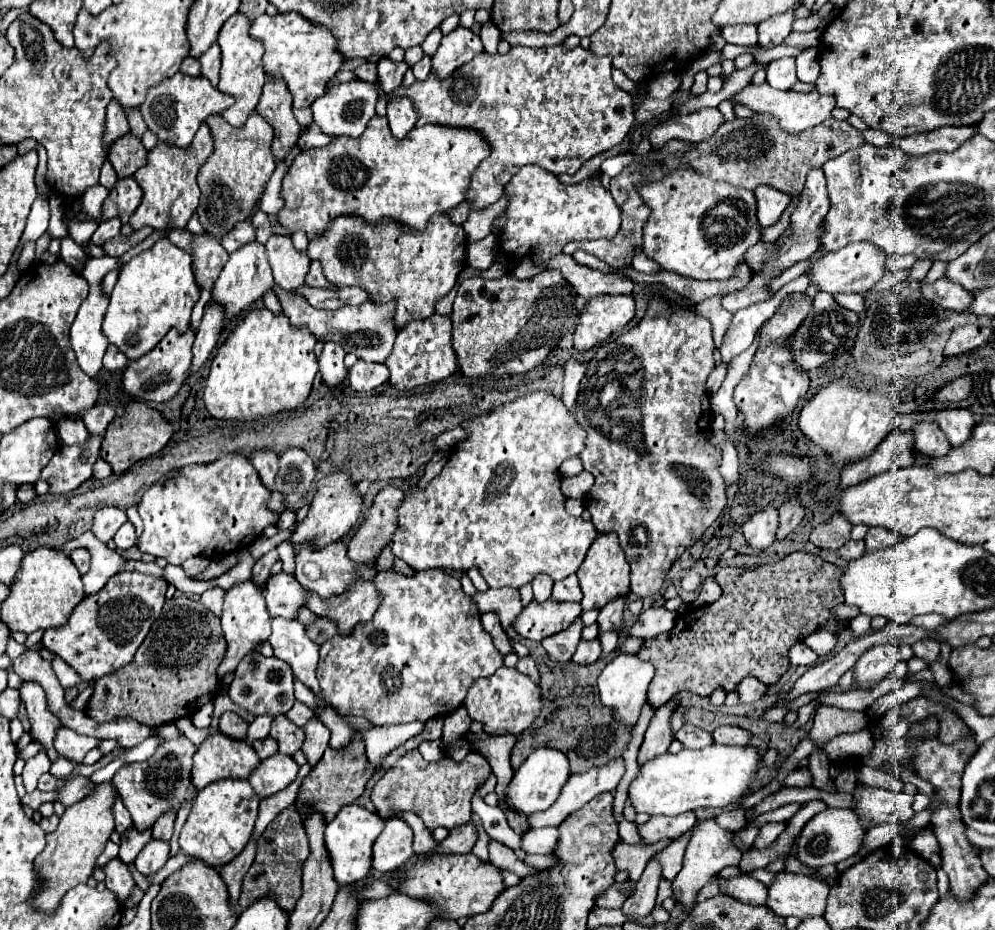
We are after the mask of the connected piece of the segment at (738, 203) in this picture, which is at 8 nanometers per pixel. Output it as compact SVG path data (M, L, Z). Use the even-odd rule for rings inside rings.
M679 167L661 181L635 185L643 203L651 209L643 225L643 253L665 271L699 281L727 281L745 253L761 239L755 193L727 181L713 181L691 167Z

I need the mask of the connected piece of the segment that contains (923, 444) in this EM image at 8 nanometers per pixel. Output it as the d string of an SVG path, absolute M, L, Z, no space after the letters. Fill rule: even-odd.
M917 423L913 427L915 449L927 457L943 457L949 453L951 443L937 423Z

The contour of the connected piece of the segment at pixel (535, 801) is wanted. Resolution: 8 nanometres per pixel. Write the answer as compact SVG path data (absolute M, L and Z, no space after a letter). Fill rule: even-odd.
M537 749L533 751L527 761L513 773L513 779L505 791L505 807L509 811L521 813L521 815L531 815L535 811L545 811L549 809L555 799L559 797L561 787L565 785L565 781L569 779L569 761L567 757L563 757L563 753L559 753L557 749Z

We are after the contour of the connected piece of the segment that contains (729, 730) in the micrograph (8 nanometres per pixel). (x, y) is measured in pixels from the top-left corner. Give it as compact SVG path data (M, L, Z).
M731 725L717 727L711 735L713 735L713 741L719 745L747 745L751 737L751 733L743 731L741 727L731 727Z

